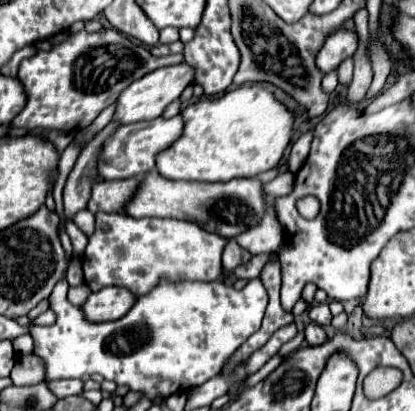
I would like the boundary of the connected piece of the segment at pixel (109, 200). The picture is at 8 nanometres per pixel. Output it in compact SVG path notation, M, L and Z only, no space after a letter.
M139 177L121 179L121 181L97 181L97 183L93 183L93 191L91 191L87 209L91 213L99 213L99 211L119 213L119 211L123 211L125 203L131 199L137 185L139 185Z

